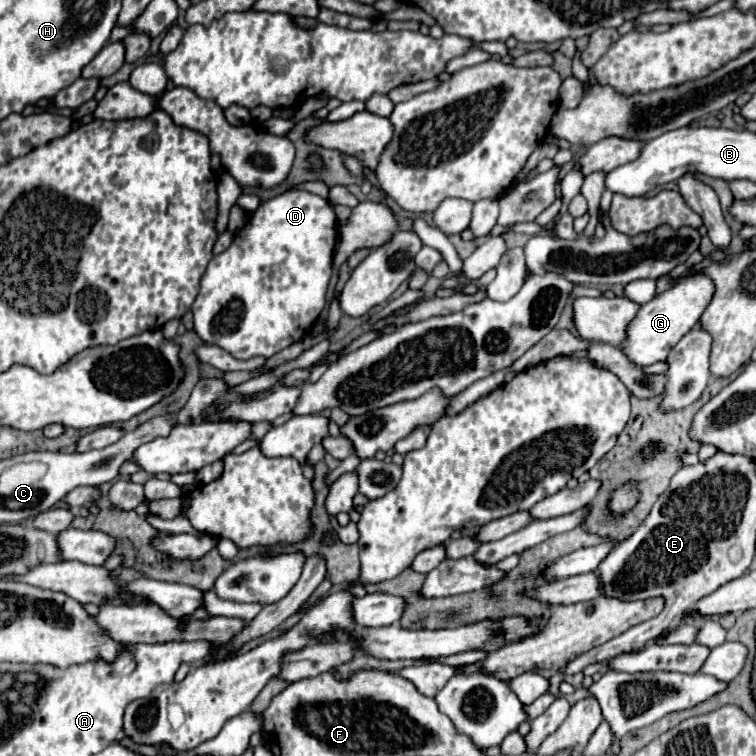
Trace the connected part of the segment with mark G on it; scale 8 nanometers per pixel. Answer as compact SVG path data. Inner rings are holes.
M698 271L688 277L682 277L676 285L672 285L664 293L658 293L652 301L648 301L640 309L638 317L630 323L628 341L622 345L626 357L640 367L664 361L670 349L700 321L704 309L708 307L708 301L712 301L714 289L716 287L712 285L712 279L704 271Z

